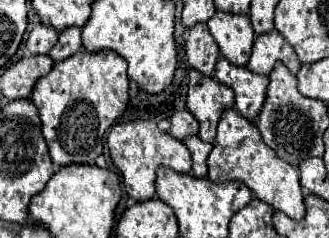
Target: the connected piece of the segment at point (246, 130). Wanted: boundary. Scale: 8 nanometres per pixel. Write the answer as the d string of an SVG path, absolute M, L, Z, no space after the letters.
M228 109L224 111L220 123L218 123L218 135L214 149L208 157L208 179L214 183L226 183L226 181L240 181L244 183L256 199L266 201L272 209L286 213L294 221L304 219L304 195L300 187L300 175L298 171L282 161L266 143L262 143L258 127L244 119L238 111Z

